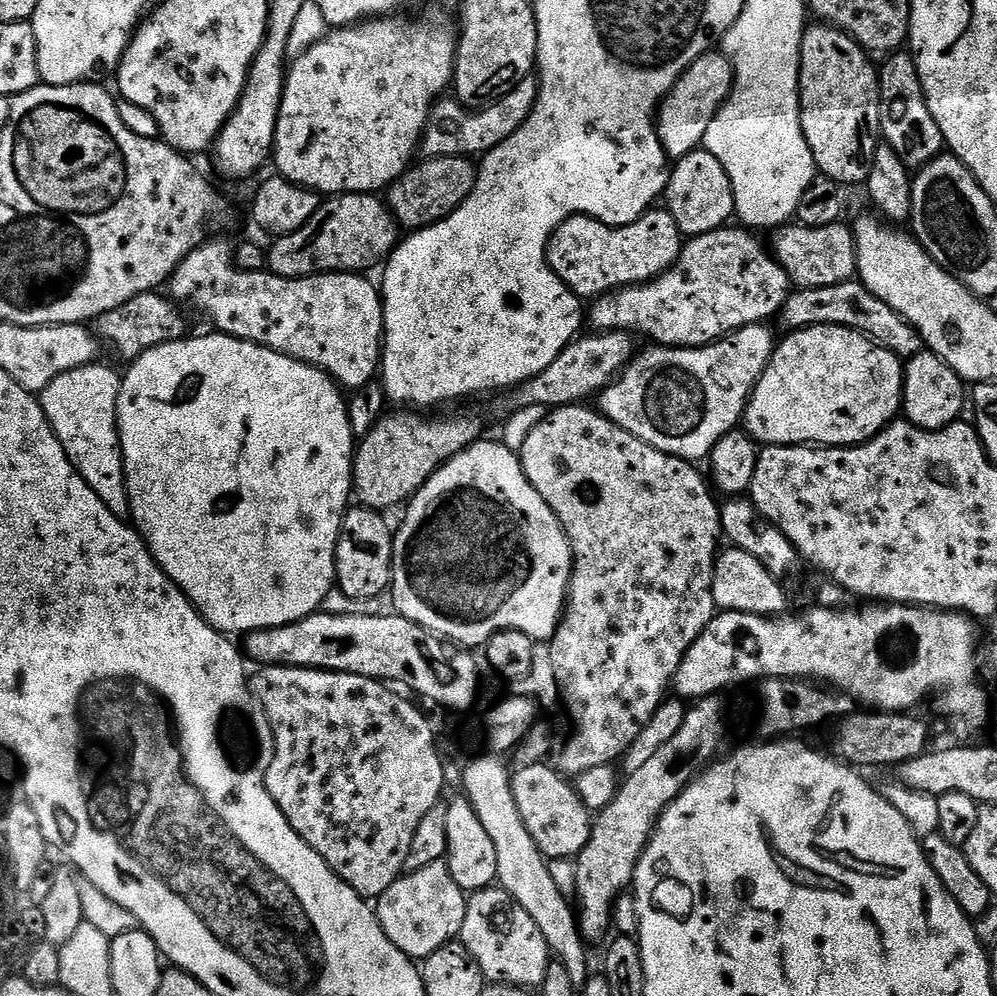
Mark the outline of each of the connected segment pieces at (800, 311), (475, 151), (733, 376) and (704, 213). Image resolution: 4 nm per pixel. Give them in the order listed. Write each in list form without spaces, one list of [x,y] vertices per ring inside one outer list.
[[[856,278],[842,282],[838,286],[801,288],[793,291],[784,307],[780,309],[778,320],[781,320],[788,330],[813,328],[825,324],[863,332],[877,344],[895,352],[905,362],[925,351],[924,340],[918,334],[918,330],[914,330],[910,322],[906,322],[898,313],[890,310],[890,306],[886,306],[882,298],[874,298],[874,294],[870,294],[870,290],[866,290],[866,286]]]
[[[535,75],[527,76],[510,94],[503,96],[497,104],[487,108],[469,110],[455,98],[441,98],[432,108],[432,116],[424,129],[422,152],[425,157],[467,156],[479,157],[489,152],[494,146],[506,142],[530,118],[540,93],[540,82]]]
[[[767,323],[751,324],[723,340],[717,340],[715,344],[705,344],[702,348],[648,346],[652,348],[633,355],[631,364],[616,377],[609,388],[600,393],[598,411],[610,418],[610,422],[622,426],[622,430],[634,434],[634,438],[666,454],[677,456],[679,460],[700,462],[703,456],[704,459],[711,457],[718,438],[733,431],[743,421],[748,399],[770,362],[778,336],[768,327]]]
[[[701,146],[686,154],[671,165],[668,173],[668,189],[662,197],[666,211],[678,222],[685,237],[705,236],[714,230],[725,227],[736,215],[732,180],[726,174],[722,162],[714,158],[708,149]]]

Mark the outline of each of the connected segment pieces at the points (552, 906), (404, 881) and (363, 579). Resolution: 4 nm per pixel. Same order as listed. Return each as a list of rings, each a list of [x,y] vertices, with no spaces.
[[[485,755],[464,764],[463,793],[474,806],[474,814],[478,814],[486,834],[490,834],[490,842],[494,842],[494,851],[498,853],[496,879],[499,887],[505,888],[510,898],[514,898],[530,918],[534,919],[538,930],[542,931],[542,936],[547,940],[549,951],[559,963],[565,966],[584,964],[588,960],[585,948],[587,945],[580,933],[575,909],[569,897],[564,896],[562,890],[558,890],[554,878],[550,878],[548,860],[538,850],[534,838],[530,838],[530,830],[526,830],[522,814],[518,814],[510,768],[508,772],[499,755]]]
[[[443,858],[420,870],[405,871],[401,874],[390,886],[390,890],[375,897],[374,911],[386,938],[390,938],[390,942],[394,942],[394,946],[398,946],[398,950],[402,950],[402,954],[409,956],[413,962],[422,962],[430,954],[434,954],[434,950],[453,943],[459,937],[462,918],[466,918],[467,905],[468,896],[458,886],[458,882],[454,882],[454,874],[450,870],[447,859]]]
[[[353,507],[344,513],[336,543],[336,584],[355,600],[374,600],[389,591],[392,583],[393,529],[374,508]]]

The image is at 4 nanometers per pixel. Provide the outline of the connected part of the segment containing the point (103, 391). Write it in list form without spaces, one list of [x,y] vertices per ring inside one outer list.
[[[103,362],[87,364],[66,374],[58,374],[58,378],[39,393],[38,399],[58,442],[62,442],[78,474],[82,474],[114,515],[124,518],[129,515],[128,477],[124,474],[124,455],[116,425],[116,399],[121,379],[119,371],[116,373],[107,368]]]

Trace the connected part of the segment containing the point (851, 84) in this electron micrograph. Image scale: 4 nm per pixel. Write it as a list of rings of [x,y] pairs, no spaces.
[[[816,22],[805,27],[802,46],[800,47],[800,121],[802,122],[802,134],[814,154],[814,162],[818,169],[819,175],[834,178],[834,182],[845,186],[851,184],[867,185],[870,178],[870,166],[874,166],[874,154],[876,148],[882,143],[882,133],[880,130],[880,78],[878,75],[877,65],[873,57],[869,56],[864,48],[859,44],[849,32],[844,32],[840,28],[834,28],[831,24]]]

